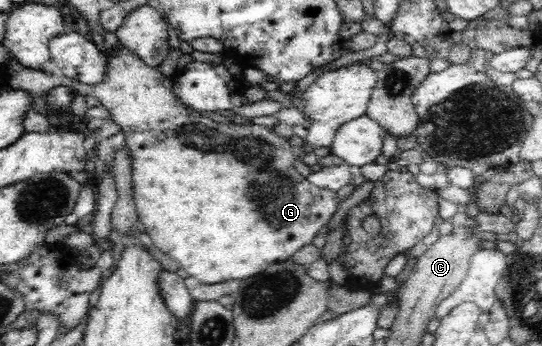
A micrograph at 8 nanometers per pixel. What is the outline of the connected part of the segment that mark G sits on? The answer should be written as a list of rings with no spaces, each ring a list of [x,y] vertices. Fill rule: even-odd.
[[[66,30],[64,34],[54,36],[49,43],[51,60],[56,63],[64,76],[74,80],[77,86],[86,88],[85,93],[91,97],[96,97],[102,105],[111,113],[111,119],[115,122],[126,142],[124,146],[130,151],[130,161],[133,175],[132,195],[134,195],[135,207],[138,211],[139,220],[146,229],[148,240],[156,248],[159,248],[164,254],[172,256],[188,274],[192,274],[198,282],[202,284],[218,284],[227,280],[244,280],[262,272],[270,264],[284,262],[298,252],[304,245],[312,242],[314,237],[322,230],[322,227],[328,224],[331,216],[338,208],[339,200],[336,197],[336,191],[322,189],[310,183],[306,176],[301,176],[294,167],[295,157],[292,152],[292,143],[287,138],[278,136],[270,128],[258,124],[219,124],[209,117],[202,116],[197,112],[188,112],[187,107],[180,102],[178,97],[172,91],[172,78],[162,75],[156,68],[147,66],[132,51],[123,48],[118,44],[116,50],[110,54],[105,54],[101,46],[96,46],[94,42],[88,41],[80,33]],[[158,134],[166,134],[163,141],[158,140]]]

